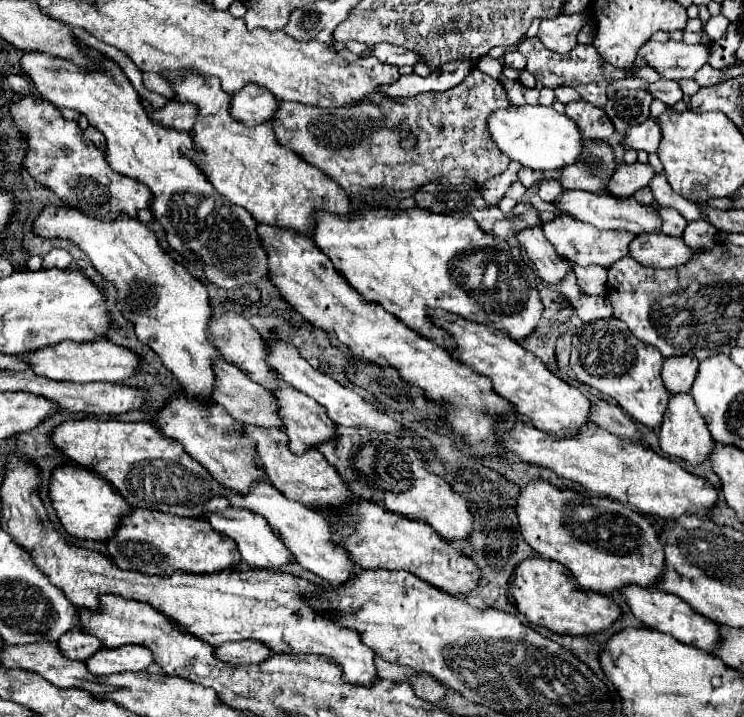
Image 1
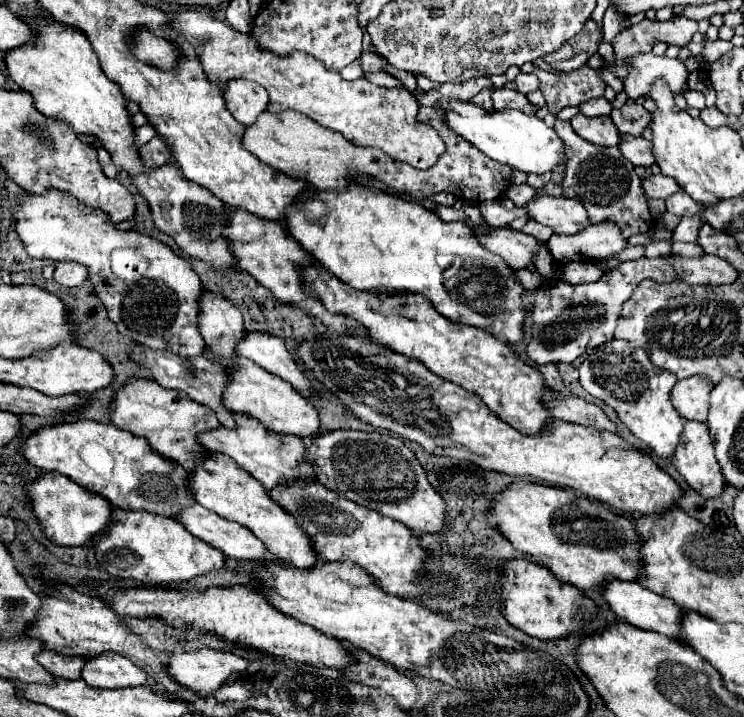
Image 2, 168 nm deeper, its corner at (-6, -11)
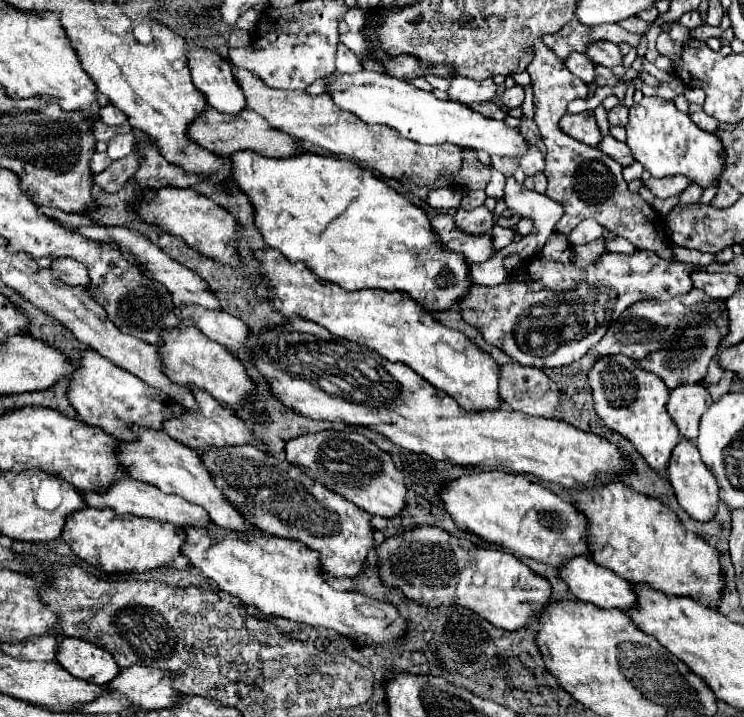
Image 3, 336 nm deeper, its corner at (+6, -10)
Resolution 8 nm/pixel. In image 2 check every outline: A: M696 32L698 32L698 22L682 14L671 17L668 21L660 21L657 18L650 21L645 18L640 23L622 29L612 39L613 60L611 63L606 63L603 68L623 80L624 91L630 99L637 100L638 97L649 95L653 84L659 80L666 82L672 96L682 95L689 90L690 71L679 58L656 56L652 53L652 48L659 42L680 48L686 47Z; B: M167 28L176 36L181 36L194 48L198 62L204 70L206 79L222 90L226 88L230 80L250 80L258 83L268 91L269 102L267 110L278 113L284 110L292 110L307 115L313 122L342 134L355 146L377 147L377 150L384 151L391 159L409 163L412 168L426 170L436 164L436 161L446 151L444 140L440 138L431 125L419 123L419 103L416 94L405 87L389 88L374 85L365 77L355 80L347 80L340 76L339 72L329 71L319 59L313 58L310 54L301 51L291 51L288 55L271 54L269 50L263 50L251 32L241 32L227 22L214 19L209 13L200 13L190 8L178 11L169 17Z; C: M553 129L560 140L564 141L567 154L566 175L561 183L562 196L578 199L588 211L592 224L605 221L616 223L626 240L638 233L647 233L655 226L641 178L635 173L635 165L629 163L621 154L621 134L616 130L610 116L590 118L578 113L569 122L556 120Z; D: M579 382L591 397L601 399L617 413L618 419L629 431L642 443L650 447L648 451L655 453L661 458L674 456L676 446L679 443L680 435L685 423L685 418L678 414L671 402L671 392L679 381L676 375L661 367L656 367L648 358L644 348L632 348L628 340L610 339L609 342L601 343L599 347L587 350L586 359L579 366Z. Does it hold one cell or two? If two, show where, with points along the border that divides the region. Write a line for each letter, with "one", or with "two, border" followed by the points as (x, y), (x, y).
A: two, border (651, 53), (635, 55), (629, 61), (628, 72), (623, 79)
B: one
C: two, border (570, 122), (571, 128), (585, 140), (594, 144), (618, 146)
D: one

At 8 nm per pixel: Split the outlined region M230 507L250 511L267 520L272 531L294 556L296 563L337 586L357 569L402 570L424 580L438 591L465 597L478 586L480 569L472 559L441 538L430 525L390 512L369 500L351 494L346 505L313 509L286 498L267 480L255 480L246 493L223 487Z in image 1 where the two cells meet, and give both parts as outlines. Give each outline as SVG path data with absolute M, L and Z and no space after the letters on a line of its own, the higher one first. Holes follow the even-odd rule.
M255 480L246 493L223 487L222 497L228 499L230 507L250 511L255 515L262 516L262 519L266 519L272 531L290 550L296 563L300 563L302 568L313 572L322 580L329 582L330 585L342 584L357 571L358 567L354 565L353 560L350 560L349 555L341 547L331 543L330 523L328 523L326 517L302 503L286 498L267 480Z
M351 494L346 505L316 509L330 523L331 543L341 547L359 569L402 570L424 580L438 591L465 597L478 586L480 569L472 559L441 538L430 525L390 512L369 500Z

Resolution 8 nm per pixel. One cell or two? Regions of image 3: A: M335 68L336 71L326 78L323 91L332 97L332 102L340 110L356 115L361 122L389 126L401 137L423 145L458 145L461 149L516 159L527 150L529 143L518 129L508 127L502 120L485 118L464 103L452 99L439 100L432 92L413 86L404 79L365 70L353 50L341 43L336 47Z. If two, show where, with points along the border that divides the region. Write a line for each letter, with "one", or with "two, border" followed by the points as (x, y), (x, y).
A: two, border (363, 69), (353, 73), (336, 71)

